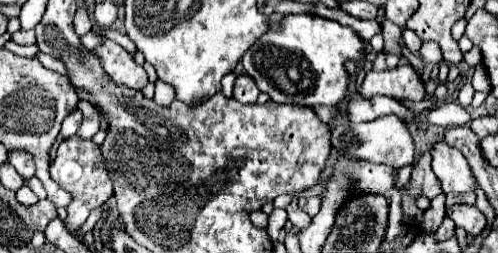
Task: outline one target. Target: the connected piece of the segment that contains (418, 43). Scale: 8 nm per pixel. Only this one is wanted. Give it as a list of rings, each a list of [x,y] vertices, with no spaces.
[[[403,29],[403,33],[401,33],[401,41],[403,41],[403,45],[411,51],[411,53],[419,53],[419,49],[421,49],[423,39],[415,33],[415,31],[411,31],[411,29]]]

